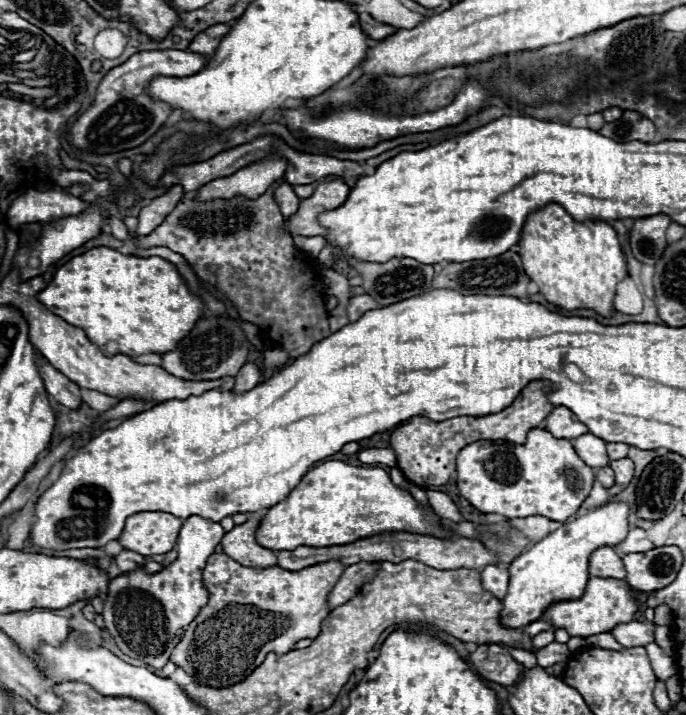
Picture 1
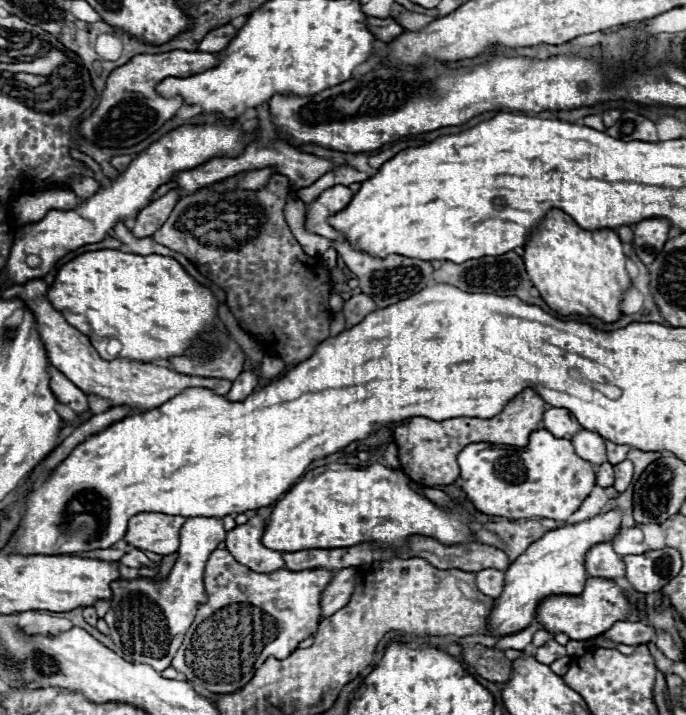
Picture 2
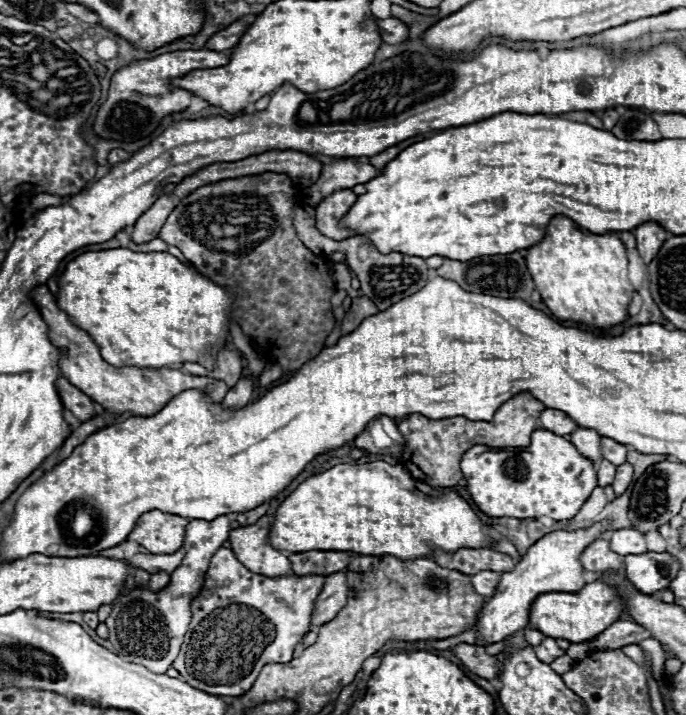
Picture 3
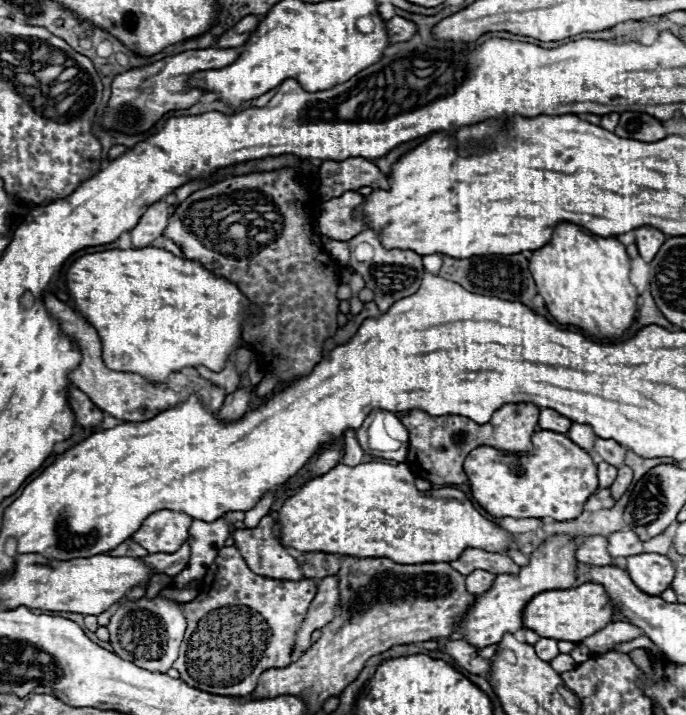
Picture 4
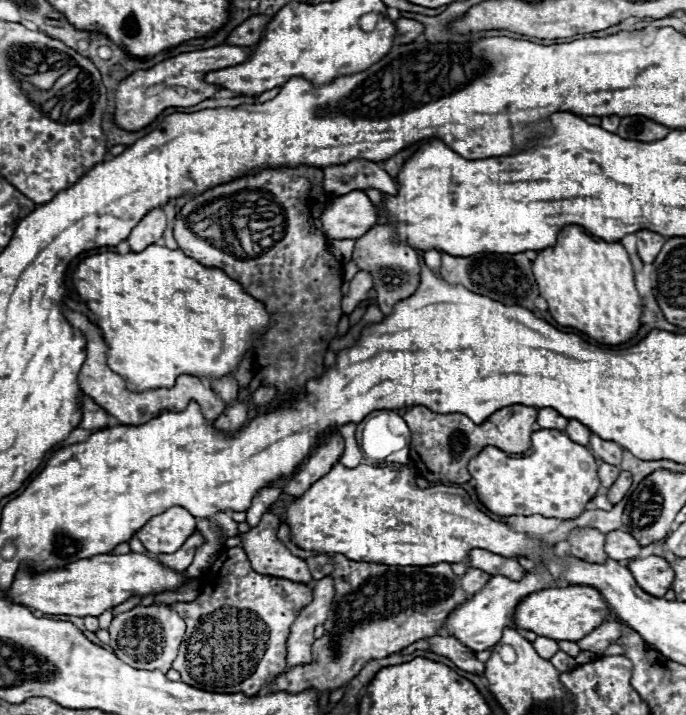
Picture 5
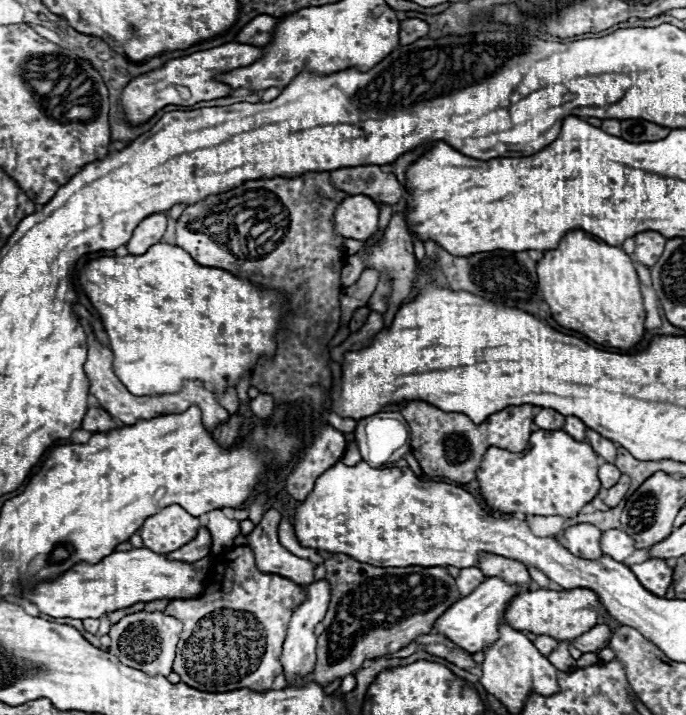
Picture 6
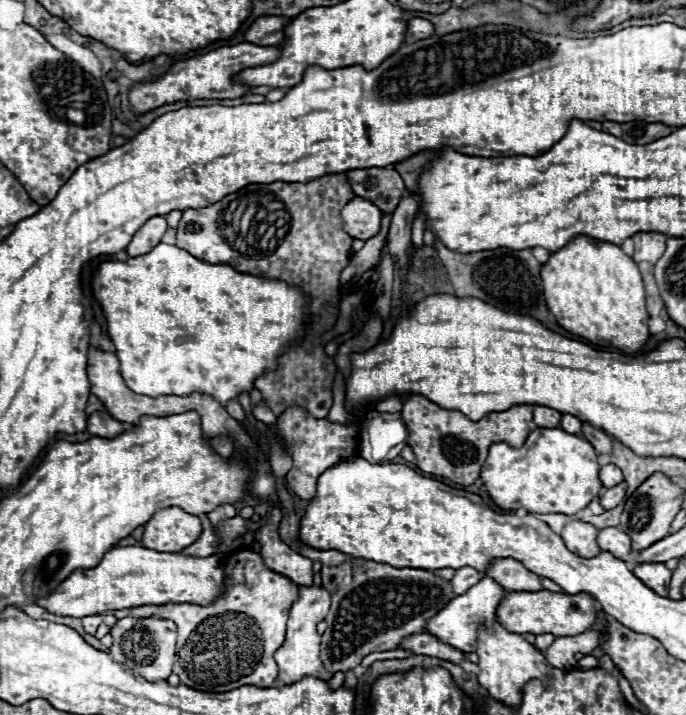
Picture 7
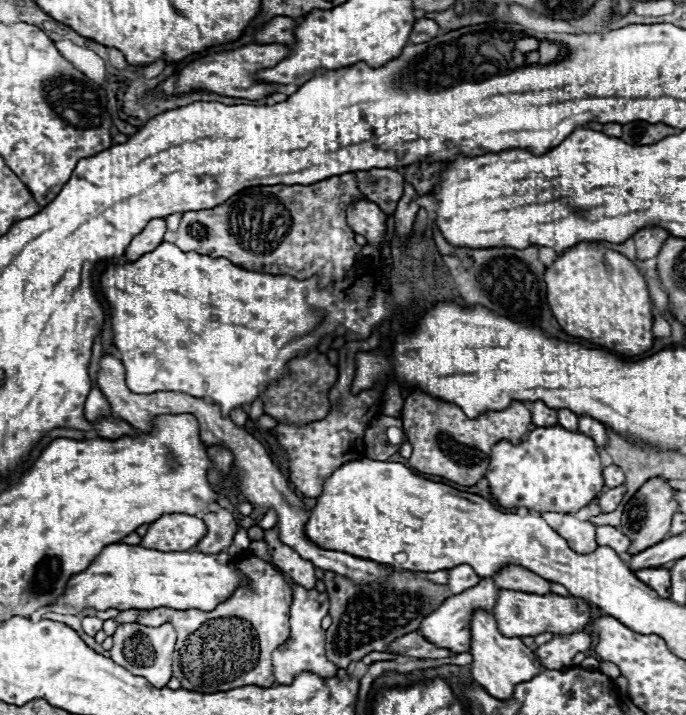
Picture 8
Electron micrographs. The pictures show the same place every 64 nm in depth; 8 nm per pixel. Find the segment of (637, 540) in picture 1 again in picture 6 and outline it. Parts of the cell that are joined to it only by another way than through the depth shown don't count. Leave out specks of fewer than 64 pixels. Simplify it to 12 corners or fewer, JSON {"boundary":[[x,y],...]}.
{"boundary":[[622,530],[602,534],[602,552],[622,562],[636,550]]}

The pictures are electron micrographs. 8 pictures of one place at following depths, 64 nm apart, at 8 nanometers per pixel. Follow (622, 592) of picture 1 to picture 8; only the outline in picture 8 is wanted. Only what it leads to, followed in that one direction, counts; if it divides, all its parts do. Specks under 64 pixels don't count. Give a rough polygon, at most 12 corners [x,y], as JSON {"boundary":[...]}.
{"boundary":[[500,590],[504,636],[582,632],[590,604],[576,596]]}

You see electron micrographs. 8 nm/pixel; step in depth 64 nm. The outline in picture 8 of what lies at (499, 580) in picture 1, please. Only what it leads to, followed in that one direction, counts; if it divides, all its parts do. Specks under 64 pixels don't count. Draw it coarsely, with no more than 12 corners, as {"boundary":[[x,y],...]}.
{"boundary":[[472,566],[450,570],[448,588],[452,594],[476,586],[480,576]]}

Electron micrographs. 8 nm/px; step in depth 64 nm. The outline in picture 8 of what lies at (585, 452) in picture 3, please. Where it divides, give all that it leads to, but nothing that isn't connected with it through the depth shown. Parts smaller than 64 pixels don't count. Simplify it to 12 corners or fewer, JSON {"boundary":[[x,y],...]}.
{"boundary":[[558,410],[558,424],[570,432],[578,430],[578,416]]}

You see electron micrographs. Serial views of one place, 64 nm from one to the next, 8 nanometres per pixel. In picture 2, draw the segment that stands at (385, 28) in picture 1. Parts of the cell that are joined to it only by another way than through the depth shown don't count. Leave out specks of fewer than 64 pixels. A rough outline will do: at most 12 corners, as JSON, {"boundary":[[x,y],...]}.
{"boundary":[[366,18],[370,32],[382,42],[392,42],[404,32],[394,20]]}

